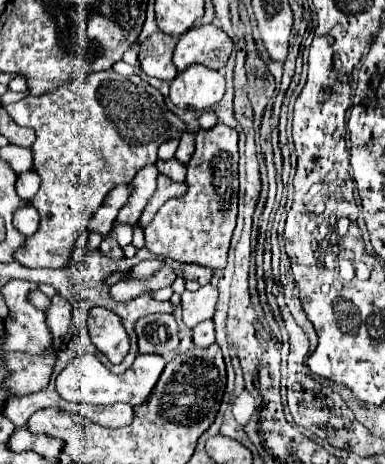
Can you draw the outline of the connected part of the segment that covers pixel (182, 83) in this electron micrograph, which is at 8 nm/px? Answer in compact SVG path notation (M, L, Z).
M193 64L185 72L179 72L171 82L171 102L177 108L189 108L195 112L209 110L225 94L223 72L209 70Z

